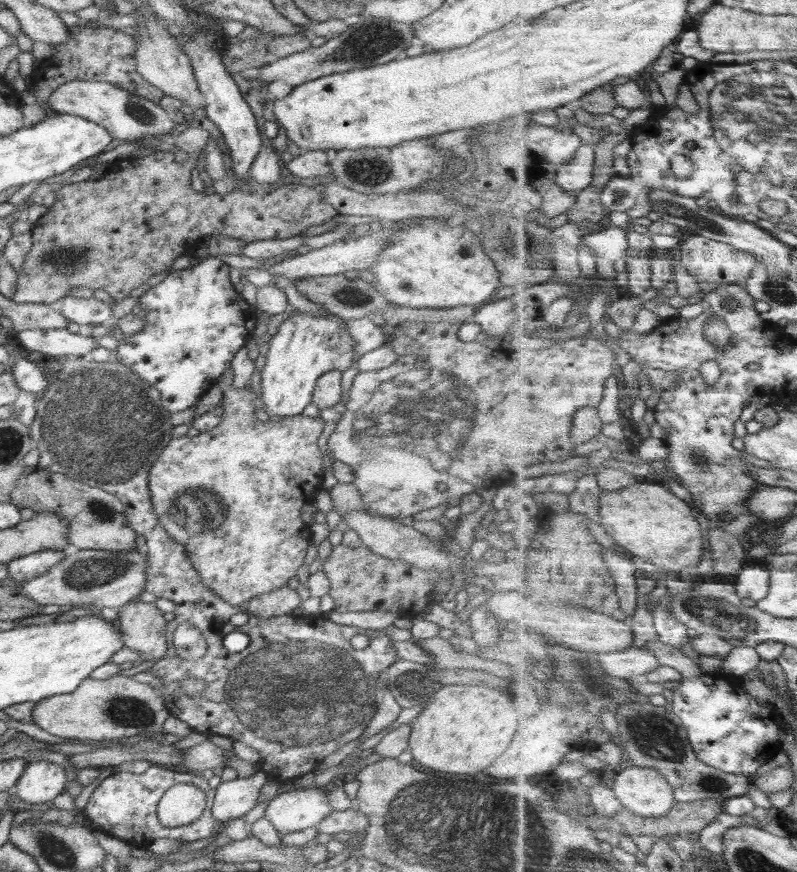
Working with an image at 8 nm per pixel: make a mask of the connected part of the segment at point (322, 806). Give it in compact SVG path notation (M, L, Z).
M292 786L271 800L263 818L284 835L315 828L332 811L326 793L328 787L308 789Z

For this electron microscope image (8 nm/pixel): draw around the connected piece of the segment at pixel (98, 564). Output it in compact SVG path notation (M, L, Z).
M68 545L66 555L62 561L58 561L56 566L50 567L44 575L38 575L30 580L20 582L18 596L26 596L30 600L36 601L39 605L57 604L63 609L70 606L79 606L80 604L95 604L99 608L114 608L119 610L132 600L137 600L140 594L145 590L146 585L146 567L148 567L148 558L141 545L137 550L92 550L82 549L74 545Z

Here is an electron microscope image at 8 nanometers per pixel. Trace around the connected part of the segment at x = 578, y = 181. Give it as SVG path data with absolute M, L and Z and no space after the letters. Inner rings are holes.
M583 144L569 163L555 167L556 182L567 191L586 190L595 179L596 144Z

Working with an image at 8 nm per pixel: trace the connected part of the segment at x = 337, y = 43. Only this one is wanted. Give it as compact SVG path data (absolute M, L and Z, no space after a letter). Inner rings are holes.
M361 18L350 21L348 29L335 38L328 39L322 46L310 47L304 52L296 52L284 58L277 57L260 67L260 75L255 78L264 84L284 82L288 86L304 84L329 74L368 68L403 56L406 48L414 43L414 32L408 23L392 22L388 18Z

